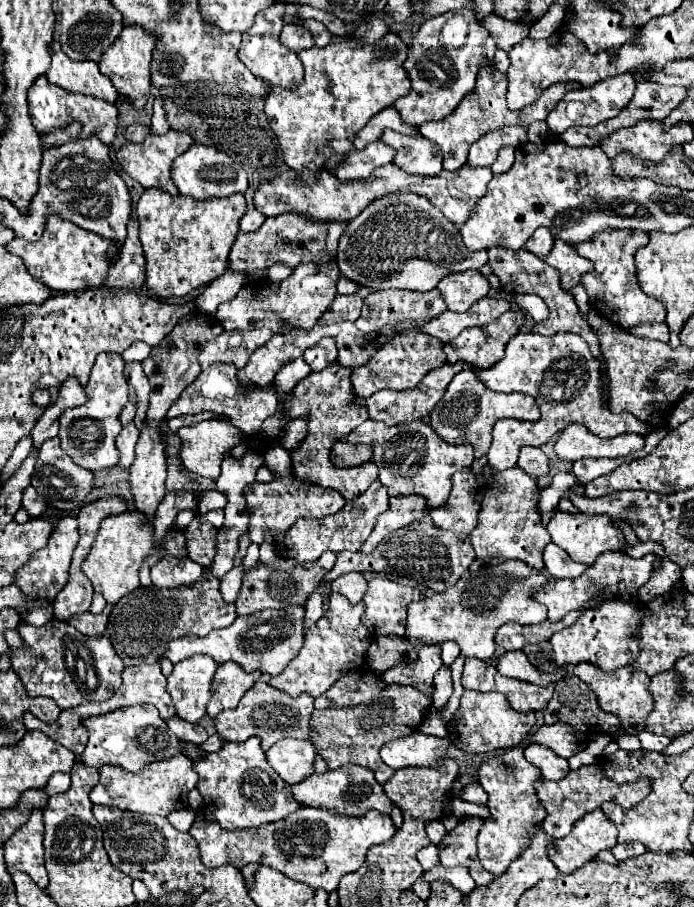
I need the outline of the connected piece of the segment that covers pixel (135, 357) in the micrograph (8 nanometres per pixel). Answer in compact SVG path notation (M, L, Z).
M138 342L132 344L128 349L126 349L122 354L124 362L138 361L142 362L146 357L149 357L151 349L148 348L138 348Z

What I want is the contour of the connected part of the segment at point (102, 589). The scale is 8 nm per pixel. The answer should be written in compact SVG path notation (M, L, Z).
M134 509L134 511L114 515L114 517L108 517L106 521L102 521L98 537L92 545L92 551L86 557L86 561L82 563L82 571L92 581L94 591L102 593L108 603L114 603L140 585L138 583L138 569L144 563L144 559L148 555L160 555L160 553L174 555L174 557L188 557L186 529L178 529L176 525L172 525L166 531L164 539L158 543L154 539L152 519L146 513Z

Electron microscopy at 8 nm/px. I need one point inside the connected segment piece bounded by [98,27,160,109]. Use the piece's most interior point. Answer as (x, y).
(127, 63)

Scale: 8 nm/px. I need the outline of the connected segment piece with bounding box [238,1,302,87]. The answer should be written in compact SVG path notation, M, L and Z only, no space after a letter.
M276 1L256 15L252 29L242 33L242 49L238 51L238 59L252 71L252 75L266 79L270 85L292 87L298 85L298 81L302 81L302 63L294 51L282 47L278 41L280 31L284 27L284 11L286 5Z

